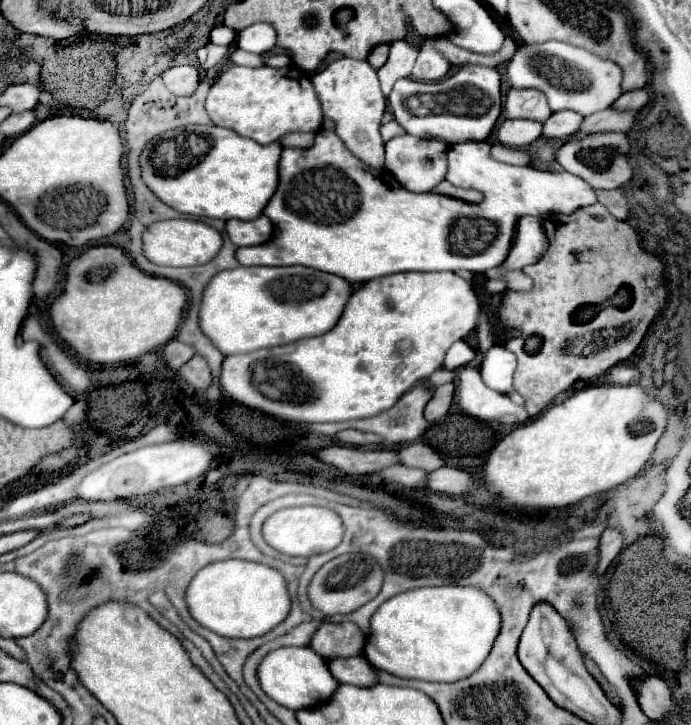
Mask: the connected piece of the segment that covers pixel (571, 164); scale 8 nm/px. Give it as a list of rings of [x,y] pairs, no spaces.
[[[598,132],[598,134],[586,134],[576,140],[568,140],[558,152],[556,162],[570,174],[580,176],[586,180],[592,188],[604,188],[614,190],[628,184],[634,176],[634,166],[630,162],[630,140],[622,132]]]

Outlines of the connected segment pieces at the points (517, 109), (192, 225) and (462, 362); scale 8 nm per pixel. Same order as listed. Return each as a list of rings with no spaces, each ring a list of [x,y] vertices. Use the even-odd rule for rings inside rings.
[[[534,88],[528,90],[510,90],[504,102],[504,114],[506,118],[528,118],[546,122],[552,114],[546,94]]]
[[[162,220],[154,222],[142,234],[146,258],[162,266],[198,266],[210,262],[222,248],[222,236],[216,228],[200,220]]]
[[[458,340],[450,346],[448,354],[446,354],[446,360],[444,360],[444,368],[450,368],[450,370],[456,370],[460,366],[466,366],[468,362],[472,362],[474,358],[470,358],[470,346],[464,342],[464,340]]]

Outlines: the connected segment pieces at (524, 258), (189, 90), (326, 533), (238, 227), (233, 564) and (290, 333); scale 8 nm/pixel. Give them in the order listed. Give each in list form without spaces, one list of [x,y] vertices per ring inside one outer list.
[[[524,216],[518,222],[514,248],[510,250],[502,266],[506,270],[522,270],[524,266],[534,264],[546,252],[546,248],[548,248],[548,238],[544,234],[542,222],[534,216]]]
[[[172,66],[164,74],[164,84],[174,96],[190,96],[198,88],[200,76],[194,66]]]
[[[298,506],[298,508],[284,508],[274,512],[262,528],[264,540],[278,552],[288,556],[314,556],[322,552],[334,550],[344,536],[342,520],[336,512],[322,506]]]
[[[258,216],[256,220],[228,220],[226,232],[236,246],[258,246],[272,238],[272,222],[268,216]]]
[[[224,560],[202,568],[186,590],[186,604],[192,618],[204,628],[226,638],[264,636],[282,624],[290,614],[290,594],[284,576],[266,564],[246,560]]]
[[[240,266],[234,270],[218,272],[218,276],[210,280],[202,298],[200,324],[202,324],[202,332],[210,336],[212,344],[224,356],[244,354],[244,352],[272,348],[272,346],[280,346],[280,344],[288,344],[288,342],[296,342],[302,338],[328,332],[340,320],[350,296],[352,296],[350,282],[336,274],[324,274],[320,270],[312,270],[306,266],[288,266],[288,268]]]

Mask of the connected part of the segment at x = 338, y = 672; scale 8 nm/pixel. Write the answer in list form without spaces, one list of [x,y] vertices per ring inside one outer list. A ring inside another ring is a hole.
[[[342,658],[342,660],[332,660],[330,672],[340,684],[350,684],[350,686],[360,686],[360,688],[370,688],[378,684],[378,672],[372,668],[372,664],[364,658]]]

